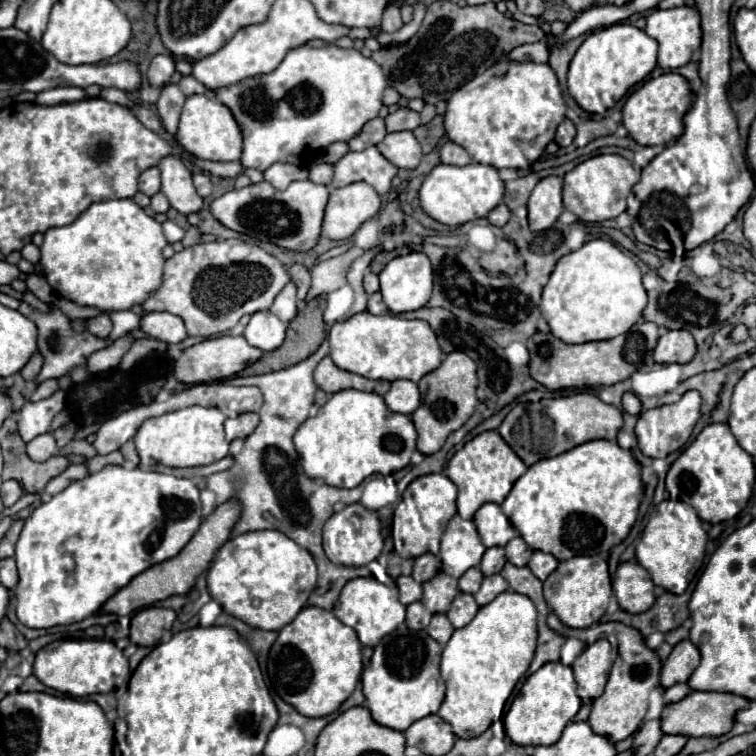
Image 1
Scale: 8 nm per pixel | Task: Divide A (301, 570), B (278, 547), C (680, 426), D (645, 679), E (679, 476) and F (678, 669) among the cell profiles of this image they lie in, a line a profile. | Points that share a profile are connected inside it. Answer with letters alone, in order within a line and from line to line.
A B
C
D
E
F

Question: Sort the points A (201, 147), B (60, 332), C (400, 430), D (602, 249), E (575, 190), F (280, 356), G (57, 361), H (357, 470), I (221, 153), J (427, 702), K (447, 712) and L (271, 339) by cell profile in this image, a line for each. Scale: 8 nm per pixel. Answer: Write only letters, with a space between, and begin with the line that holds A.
A I
B G
C H
D
E
F
J
K
L

